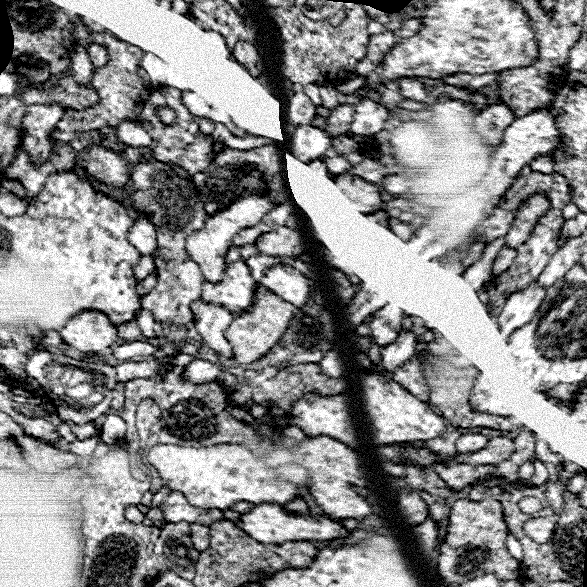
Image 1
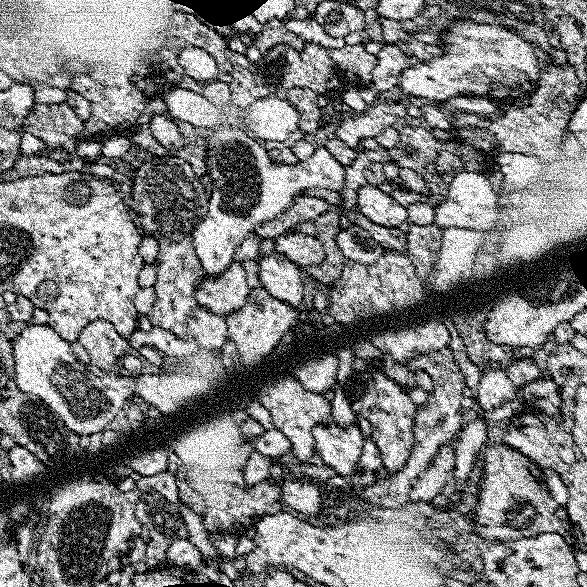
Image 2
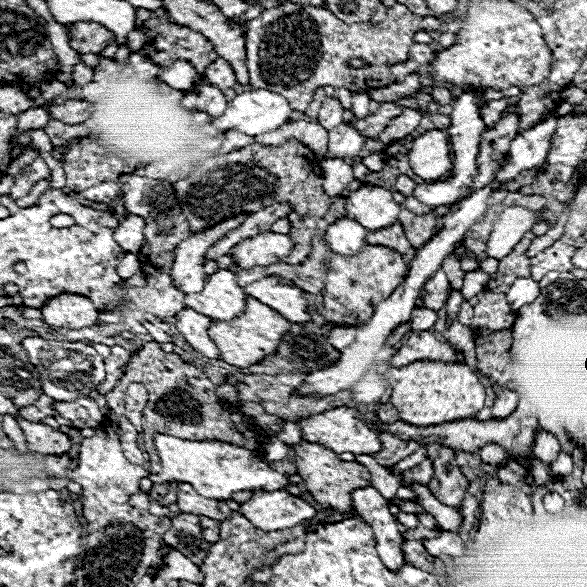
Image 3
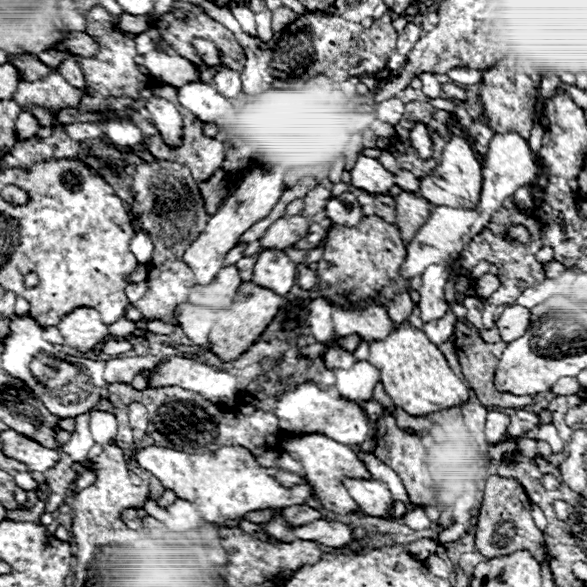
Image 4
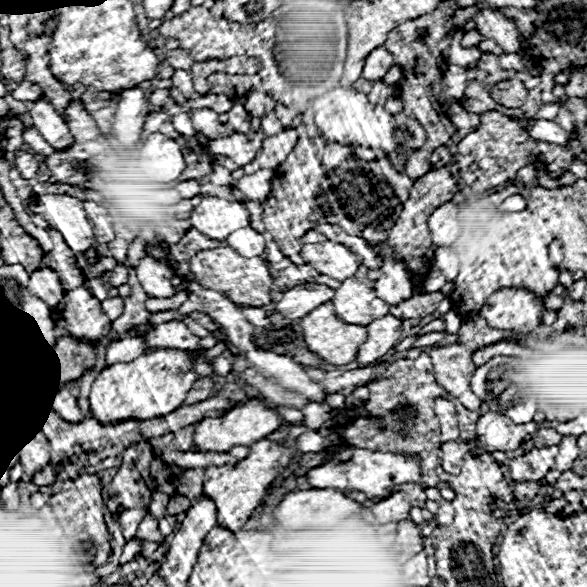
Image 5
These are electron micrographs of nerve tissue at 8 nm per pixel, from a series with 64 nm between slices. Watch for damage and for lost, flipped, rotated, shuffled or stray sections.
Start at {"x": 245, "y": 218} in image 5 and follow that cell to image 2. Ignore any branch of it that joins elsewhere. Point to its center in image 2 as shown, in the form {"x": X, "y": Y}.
{"x": 379, "y": 207}

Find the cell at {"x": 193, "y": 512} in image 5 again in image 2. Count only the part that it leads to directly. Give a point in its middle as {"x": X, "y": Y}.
{"x": 341, "y": 448}

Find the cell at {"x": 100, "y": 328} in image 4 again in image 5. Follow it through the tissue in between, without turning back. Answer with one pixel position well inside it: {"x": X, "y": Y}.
{"x": 510, "y": 309}

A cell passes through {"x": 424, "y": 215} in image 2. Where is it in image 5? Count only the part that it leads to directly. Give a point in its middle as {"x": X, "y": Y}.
{"x": 189, "y": 189}

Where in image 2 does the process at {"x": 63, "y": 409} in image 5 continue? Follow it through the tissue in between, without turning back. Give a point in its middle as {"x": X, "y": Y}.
{"x": 495, "y": 386}

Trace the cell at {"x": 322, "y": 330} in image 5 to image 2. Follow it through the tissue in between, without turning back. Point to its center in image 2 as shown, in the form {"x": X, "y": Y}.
{"x": 251, "y": 338}

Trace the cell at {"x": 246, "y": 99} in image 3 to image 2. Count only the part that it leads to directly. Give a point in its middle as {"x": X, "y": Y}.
{"x": 270, "y": 119}

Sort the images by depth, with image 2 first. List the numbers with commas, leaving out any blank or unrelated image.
2, 4, 1, 3, 5

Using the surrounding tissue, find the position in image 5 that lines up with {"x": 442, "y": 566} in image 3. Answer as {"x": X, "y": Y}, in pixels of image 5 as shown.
{"x": 138, "y": 569}

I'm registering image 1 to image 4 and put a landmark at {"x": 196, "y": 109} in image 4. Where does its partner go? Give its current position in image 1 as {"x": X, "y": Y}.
{"x": 191, "y": 108}

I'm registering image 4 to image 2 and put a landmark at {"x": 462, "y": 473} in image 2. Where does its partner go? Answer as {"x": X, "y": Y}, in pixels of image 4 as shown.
{"x": 463, "y": 500}

